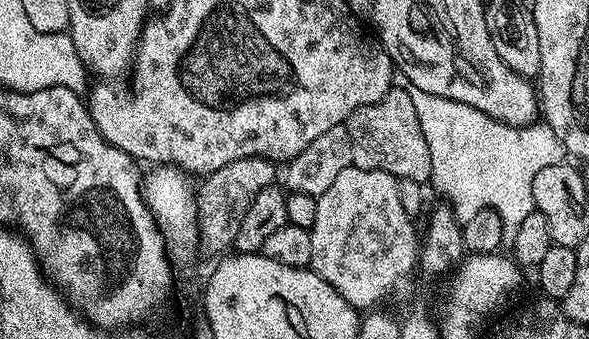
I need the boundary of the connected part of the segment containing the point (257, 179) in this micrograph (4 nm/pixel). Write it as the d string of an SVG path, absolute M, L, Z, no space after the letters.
M262 156L237 159L222 166L220 170L209 173L200 188L197 189L195 200L198 212L198 248L206 254L223 255L233 247L236 234L244 222L244 215L251 208L254 199L261 190L275 183L275 163Z

